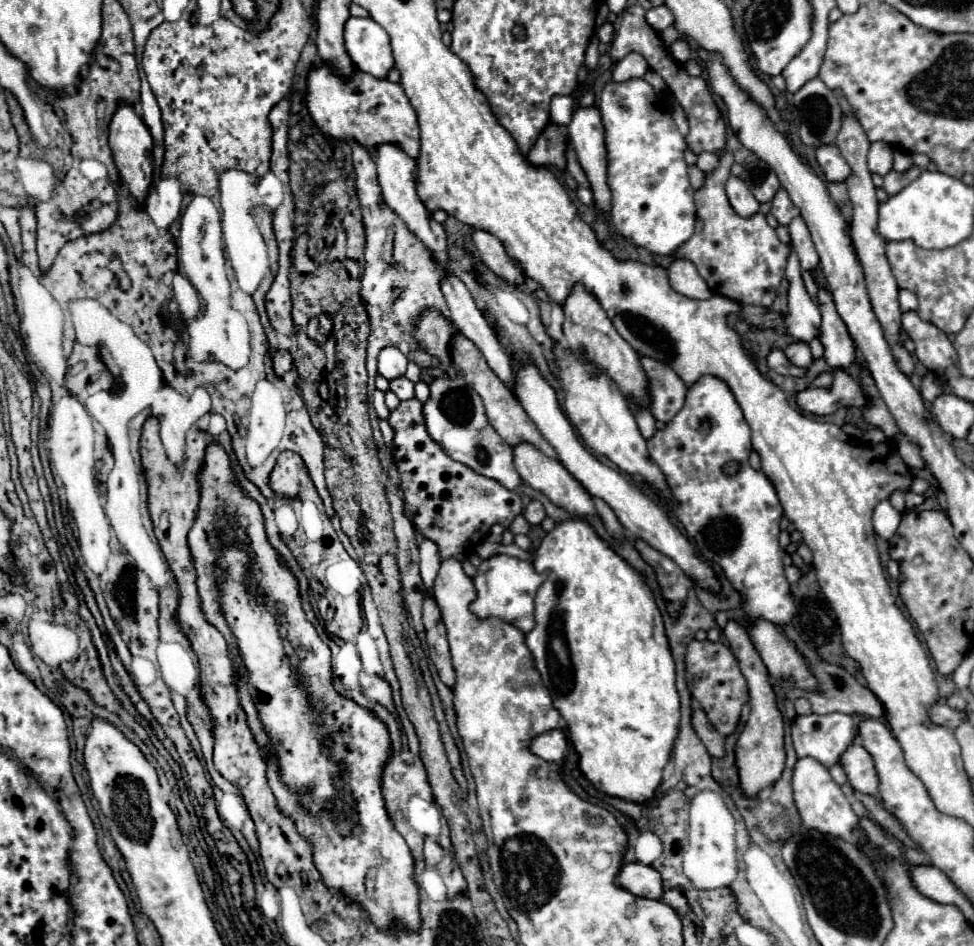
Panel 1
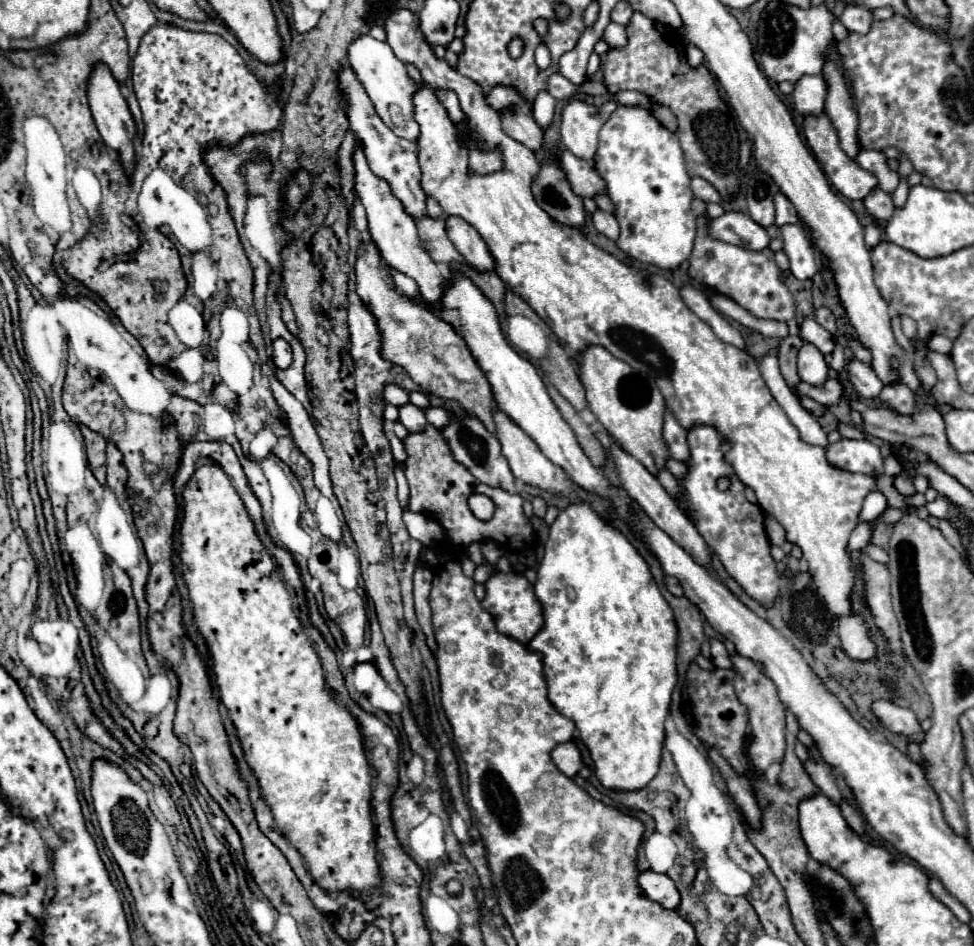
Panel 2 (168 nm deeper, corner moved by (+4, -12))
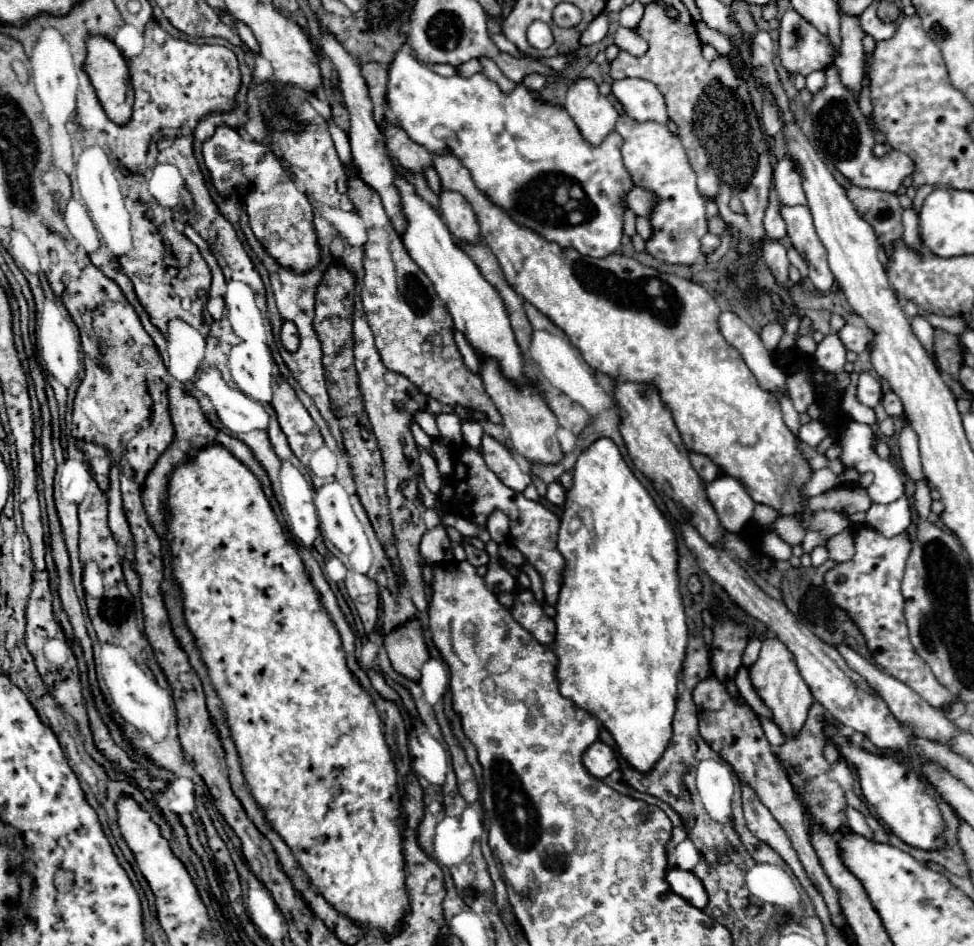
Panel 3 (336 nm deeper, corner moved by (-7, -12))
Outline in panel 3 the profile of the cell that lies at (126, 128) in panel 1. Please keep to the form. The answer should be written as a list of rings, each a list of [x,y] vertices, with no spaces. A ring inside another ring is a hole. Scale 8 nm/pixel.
[[[94,37],[94,39],[88,39],[86,45],[88,45],[88,57],[84,63],[84,71],[88,73],[88,77],[96,89],[98,101],[102,103],[102,107],[112,123],[126,125],[132,117],[132,105],[134,105],[134,91],[132,91],[126,59],[118,51],[118,47],[114,43],[110,43],[108,39]]]

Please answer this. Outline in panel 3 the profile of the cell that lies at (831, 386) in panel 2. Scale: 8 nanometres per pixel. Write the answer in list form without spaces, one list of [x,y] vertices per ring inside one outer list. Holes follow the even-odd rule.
[[[860,373],[858,387],[856,387],[856,399],[868,407],[876,407],[882,397],[880,381],[876,381],[870,373]]]

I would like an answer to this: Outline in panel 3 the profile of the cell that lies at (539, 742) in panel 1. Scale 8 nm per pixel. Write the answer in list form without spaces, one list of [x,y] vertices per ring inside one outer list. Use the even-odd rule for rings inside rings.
[[[600,741],[592,743],[584,753],[582,753],[582,761],[584,767],[588,769],[590,775],[604,779],[606,775],[610,775],[614,769],[618,769],[618,761],[612,753],[612,749]]]

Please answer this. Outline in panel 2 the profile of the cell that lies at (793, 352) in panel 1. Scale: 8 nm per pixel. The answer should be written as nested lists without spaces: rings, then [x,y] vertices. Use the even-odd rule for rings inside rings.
[[[805,343],[799,349],[797,365],[799,365],[799,377],[813,387],[823,387],[825,381],[829,379],[829,365],[825,363],[823,353],[811,343]]]

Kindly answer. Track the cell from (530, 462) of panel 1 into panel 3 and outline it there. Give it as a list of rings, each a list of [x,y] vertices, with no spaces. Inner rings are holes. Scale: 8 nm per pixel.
[[[482,361],[480,375],[482,375],[482,381],[484,381],[486,393],[490,395],[490,399],[494,401],[496,409],[500,411],[500,415],[504,419],[504,427],[508,431],[512,451],[526,457],[530,463],[538,463],[538,465],[556,465],[556,463],[560,463],[564,453],[562,453],[560,443],[556,439],[558,421],[554,419],[554,413],[550,411],[550,407],[544,403],[540,391],[534,385],[528,385],[524,389],[516,389],[500,373],[500,367],[494,361]]]

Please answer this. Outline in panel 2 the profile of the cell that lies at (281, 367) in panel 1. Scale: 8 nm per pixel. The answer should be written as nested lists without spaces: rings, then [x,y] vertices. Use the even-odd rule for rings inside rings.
[[[275,339],[273,341],[273,363],[279,369],[287,369],[291,365],[291,347],[285,339]]]

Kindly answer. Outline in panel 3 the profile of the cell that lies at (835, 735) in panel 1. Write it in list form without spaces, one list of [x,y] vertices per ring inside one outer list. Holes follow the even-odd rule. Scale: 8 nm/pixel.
[[[848,807],[848,809],[846,809],[846,817],[848,817],[846,825],[848,825],[854,833],[860,833],[860,835],[864,835],[866,839],[872,839],[872,831],[870,831],[870,827],[868,827],[868,823],[866,823],[866,817],[864,817],[860,811]]]

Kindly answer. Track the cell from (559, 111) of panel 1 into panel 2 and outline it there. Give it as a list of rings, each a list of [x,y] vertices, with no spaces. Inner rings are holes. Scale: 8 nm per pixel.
[[[539,91],[539,95],[533,101],[533,117],[539,123],[539,127],[551,125],[553,113],[555,113],[555,99],[547,91]]]

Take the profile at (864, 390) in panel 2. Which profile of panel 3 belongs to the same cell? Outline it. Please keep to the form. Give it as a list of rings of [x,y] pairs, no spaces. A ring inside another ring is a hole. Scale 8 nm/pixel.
[[[892,391],[884,393],[884,395],[882,395],[882,405],[884,405],[884,409],[886,409],[888,415],[904,417],[904,409],[902,409],[902,403],[900,403],[900,399],[898,399],[896,393],[892,393]]]

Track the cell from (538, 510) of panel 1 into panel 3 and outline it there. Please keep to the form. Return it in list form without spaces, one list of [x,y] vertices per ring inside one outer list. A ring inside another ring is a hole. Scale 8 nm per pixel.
[[[556,481],[552,485],[548,485],[548,493],[546,493],[546,499],[552,503],[552,505],[564,505],[566,501],[566,493],[562,489],[562,485]]]

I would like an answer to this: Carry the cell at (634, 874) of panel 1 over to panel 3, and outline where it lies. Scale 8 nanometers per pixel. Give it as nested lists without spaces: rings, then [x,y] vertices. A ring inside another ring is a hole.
[[[670,869],[666,873],[666,883],[670,885],[672,893],[680,895],[684,901],[694,905],[696,909],[704,909],[704,905],[708,903],[708,895],[702,887],[702,881],[696,875],[692,875],[690,871]]]

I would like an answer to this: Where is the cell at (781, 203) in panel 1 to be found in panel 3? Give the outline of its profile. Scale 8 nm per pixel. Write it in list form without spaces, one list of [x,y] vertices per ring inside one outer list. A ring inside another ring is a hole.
[[[786,157],[774,169],[774,189],[778,191],[782,205],[788,205],[788,207],[806,205],[806,195],[802,191],[798,173],[794,171],[794,163],[790,163],[790,159]]]

